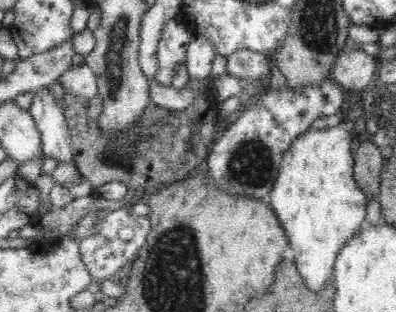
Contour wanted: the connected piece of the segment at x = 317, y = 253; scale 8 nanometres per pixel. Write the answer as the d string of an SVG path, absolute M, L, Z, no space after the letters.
M354 119L350 122L344 120L339 126L304 133L296 138L284 153L274 188L267 199L295 254L295 265L312 292L320 292L328 280L333 280L340 250L344 250L344 246L348 246L348 242L365 226L367 200L354 178L355 158L350 153L350 130L354 130L354 126Z

